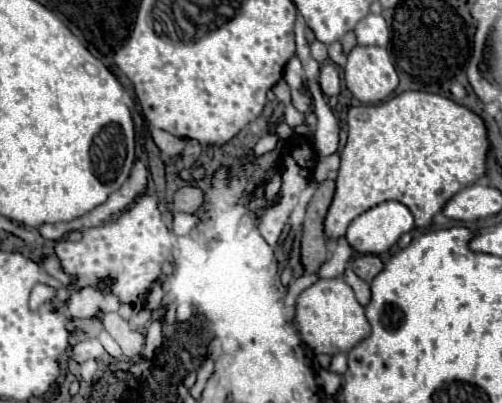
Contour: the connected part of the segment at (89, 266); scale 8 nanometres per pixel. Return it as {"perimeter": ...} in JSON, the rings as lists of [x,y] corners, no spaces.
{"perimeter":[[[142,195],[134,201],[132,207],[128,207],[116,221],[110,221],[104,227],[94,227],[94,229],[84,229],[80,241],[62,241],[56,243],[56,255],[62,261],[62,269],[70,275],[74,275],[78,287],[86,285],[96,285],[104,283],[114,295],[120,297],[120,303],[132,303],[134,307],[144,305],[148,297],[150,283],[160,277],[160,265],[168,259],[172,251],[172,235],[170,229],[164,225],[158,203],[152,195]]]}

